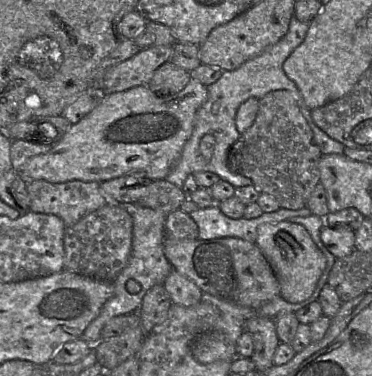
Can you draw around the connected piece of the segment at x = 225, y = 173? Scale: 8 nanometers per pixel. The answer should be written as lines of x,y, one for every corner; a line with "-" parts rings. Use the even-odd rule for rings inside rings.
293,16
289,24
288,32
278,42
258,56
242,64
238,69
223,71
221,77
215,83
207,86
207,100
196,113
193,132
184,145
179,160
165,178
167,181
182,189
188,175
199,171
207,171
217,174
221,180
229,182
235,188
253,185
253,182
249,178
229,169
229,162
234,167
233,152
231,150
241,136
236,128
236,113
239,106
247,99
256,98
260,100
269,92
276,90
288,90
294,96
301,113
313,131
315,142
322,155
343,154
346,147
342,143
330,138
324,131
317,127
313,122
311,110
306,106
295,82
289,79
283,70
285,60
304,41
309,25
310,22
299,21
-
206,134
212,135
215,139
215,146
209,161
202,157
199,149
200,141

